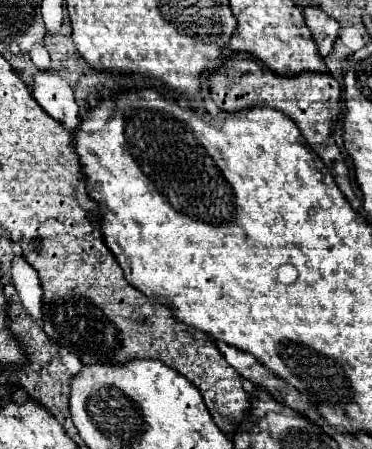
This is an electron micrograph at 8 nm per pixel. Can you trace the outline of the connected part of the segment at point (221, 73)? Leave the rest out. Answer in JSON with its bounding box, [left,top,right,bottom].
[210,57,356,203]

